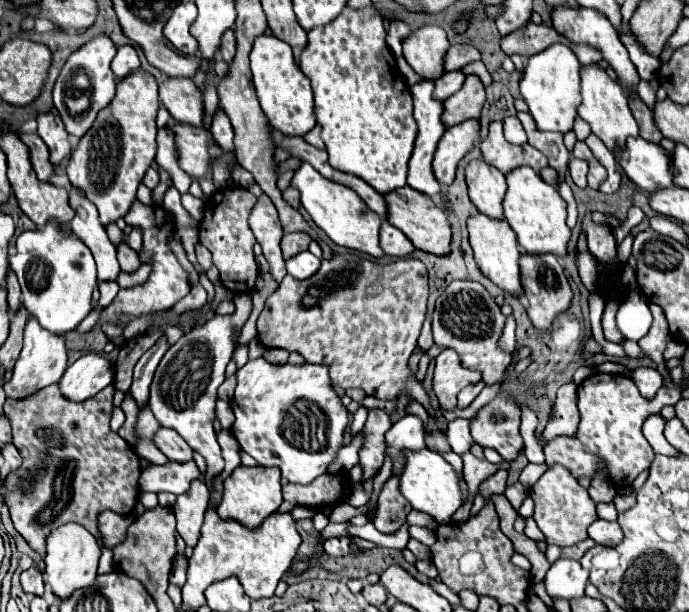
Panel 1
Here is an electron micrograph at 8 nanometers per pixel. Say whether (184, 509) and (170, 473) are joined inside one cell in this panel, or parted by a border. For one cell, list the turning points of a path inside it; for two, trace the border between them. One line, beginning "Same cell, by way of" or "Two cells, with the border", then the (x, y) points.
Two cells, with the border (177, 495), (183, 495), (185, 494), (185, 492), (188, 492), (190, 490), (190, 487), (192, 487), (193, 480), (198, 480), (201, 478)

